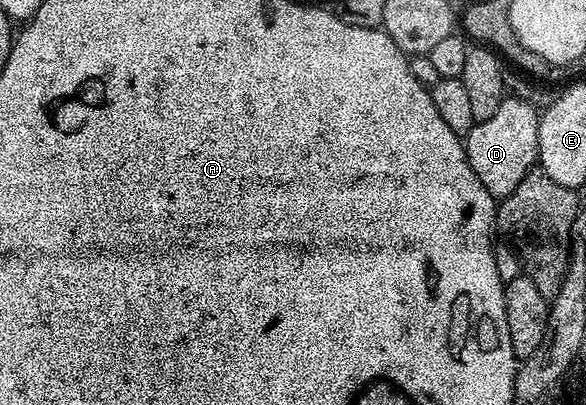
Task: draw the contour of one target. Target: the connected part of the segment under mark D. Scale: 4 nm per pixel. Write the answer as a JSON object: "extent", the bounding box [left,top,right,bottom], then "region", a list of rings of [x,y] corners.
{"extent":[464,97,540,200],"region":[[[505,97],[504,103],[490,116],[472,127],[464,142],[464,151],[468,153],[468,163],[474,168],[474,174],[490,192],[492,197],[502,200],[522,184],[527,174],[533,173],[540,156],[538,128],[540,114],[524,98]]]}

